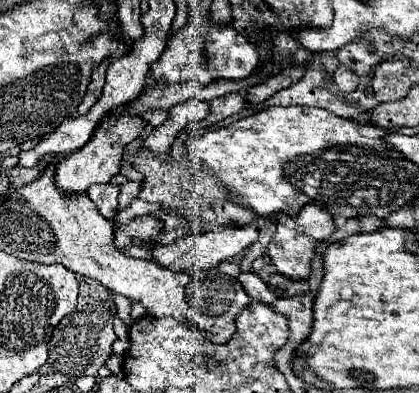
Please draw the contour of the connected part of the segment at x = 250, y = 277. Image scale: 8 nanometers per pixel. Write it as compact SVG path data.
M243 272L239 276L239 282L243 286L243 290L253 298L253 300L259 300L263 304L273 304L277 300L277 294L269 290L269 286L253 272Z

